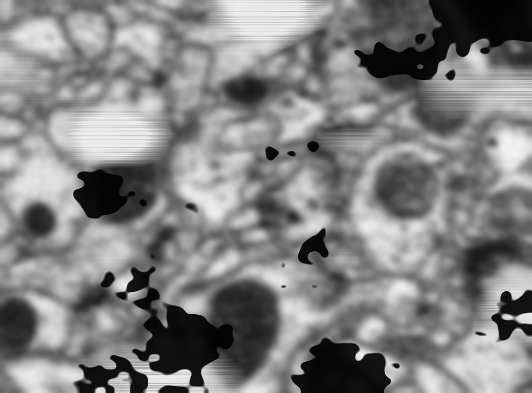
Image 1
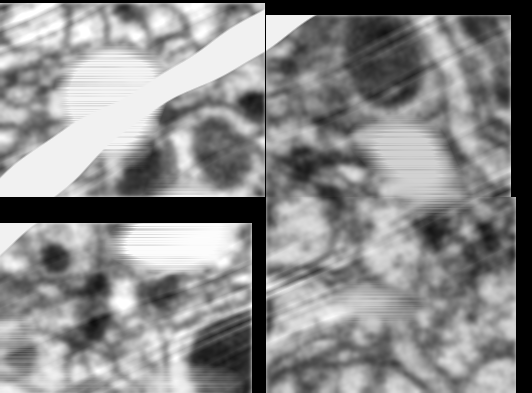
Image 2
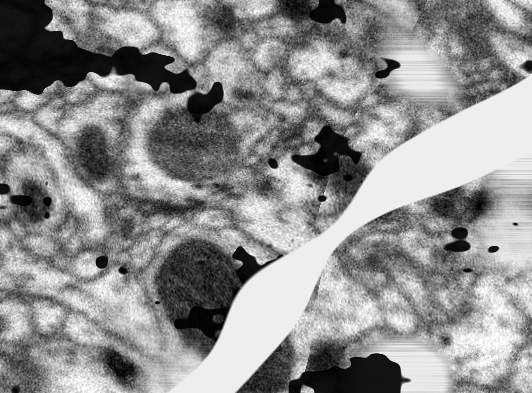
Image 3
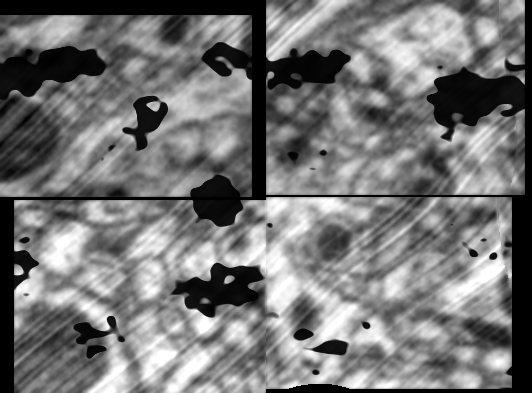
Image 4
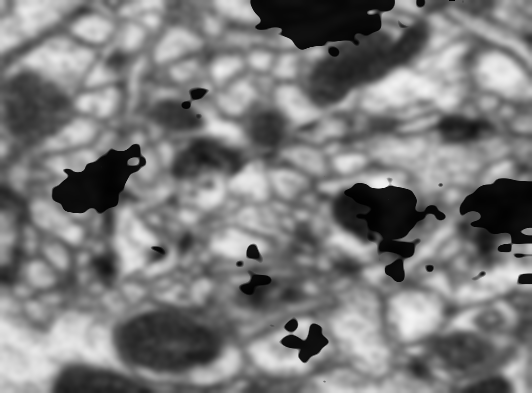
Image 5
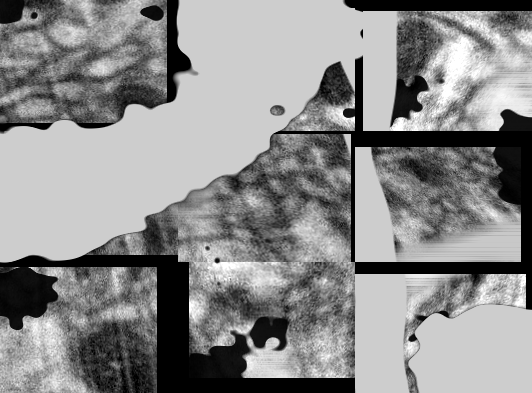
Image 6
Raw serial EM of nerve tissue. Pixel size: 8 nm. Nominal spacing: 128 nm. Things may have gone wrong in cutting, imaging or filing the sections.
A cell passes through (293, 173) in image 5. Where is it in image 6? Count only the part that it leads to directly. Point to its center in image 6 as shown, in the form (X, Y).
(255, 203)

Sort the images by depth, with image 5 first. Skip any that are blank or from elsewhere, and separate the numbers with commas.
5, 6, 4, 3, 2, 1

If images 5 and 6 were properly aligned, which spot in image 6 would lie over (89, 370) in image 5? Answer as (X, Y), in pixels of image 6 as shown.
(44, 380)

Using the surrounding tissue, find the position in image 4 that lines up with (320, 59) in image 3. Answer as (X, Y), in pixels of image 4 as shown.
(439, 41)

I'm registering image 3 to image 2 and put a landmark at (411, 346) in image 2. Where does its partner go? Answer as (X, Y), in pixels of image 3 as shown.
(443, 335)

